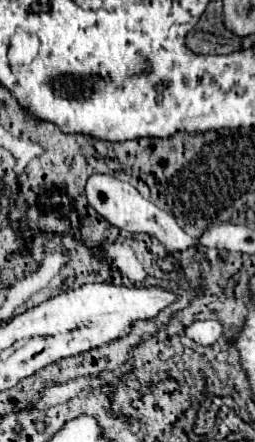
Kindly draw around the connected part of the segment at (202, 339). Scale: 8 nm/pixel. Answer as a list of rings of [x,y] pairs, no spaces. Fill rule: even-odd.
[[[205,320],[205,322],[193,322],[185,328],[185,334],[195,340],[201,346],[215,344],[223,334],[223,324],[217,320]]]

